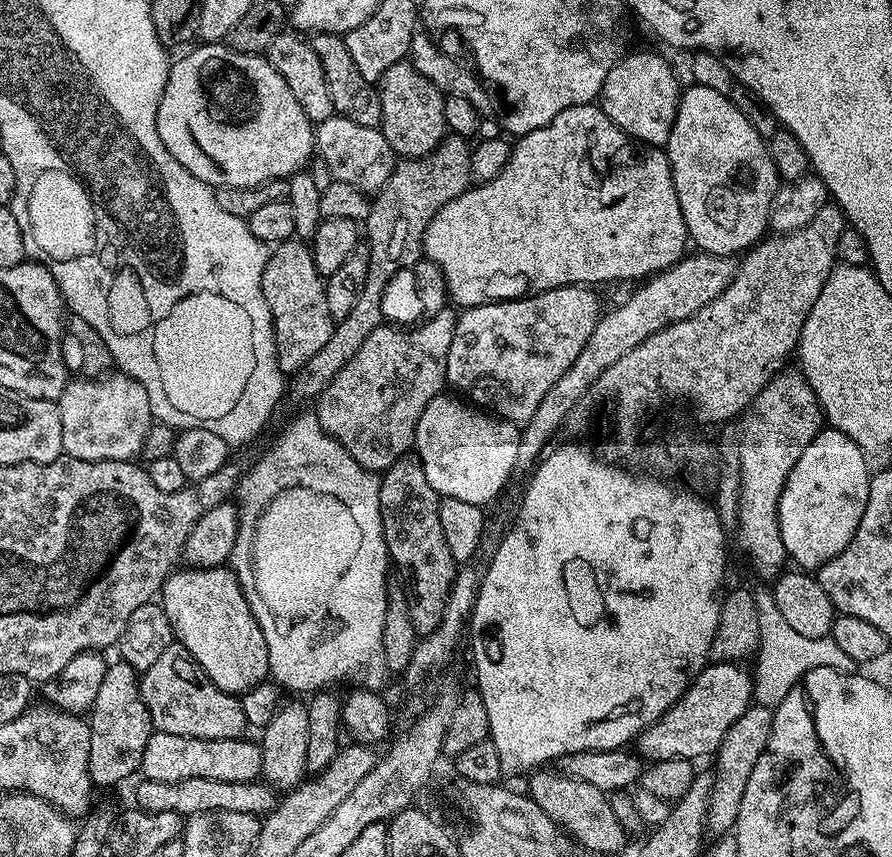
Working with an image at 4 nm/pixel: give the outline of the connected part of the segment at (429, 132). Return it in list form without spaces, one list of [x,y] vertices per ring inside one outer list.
[[[408,60],[395,63],[386,70],[377,83],[377,92],[382,102],[379,129],[384,133],[386,142],[390,142],[396,151],[397,157],[415,158],[431,154],[444,139],[448,127],[444,113],[445,93],[428,78],[418,74]]]

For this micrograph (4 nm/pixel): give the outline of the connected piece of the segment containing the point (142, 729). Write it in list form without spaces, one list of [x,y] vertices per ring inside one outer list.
[[[123,662],[109,663],[106,678],[102,678],[102,686],[98,690],[98,698],[94,698],[94,706],[90,710],[90,758],[88,773],[93,785],[108,788],[111,784],[120,784],[132,775],[140,772],[142,750],[146,750],[146,742],[152,737],[154,729],[148,718],[146,702],[142,702],[140,693],[140,676],[132,667]]]

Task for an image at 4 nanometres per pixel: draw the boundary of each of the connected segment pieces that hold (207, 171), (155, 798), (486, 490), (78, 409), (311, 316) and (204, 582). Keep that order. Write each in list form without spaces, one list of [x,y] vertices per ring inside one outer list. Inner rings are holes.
[[[204,42],[199,46],[201,48],[193,47],[188,50],[193,50],[193,52],[186,53],[177,64],[175,61],[168,69],[168,81],[164,87],[162,98],[158,102],[158,118],[156,119],[156,129],[158,138],[162,138],[162,146],[166,146],[166,150],[171,156],[178,162],[182,162],[182,166],[186,166],[186,170],[190,170],[190,174],[194,174],[194,178],[213,186],[229,184],[239,188],[253,188],[271,180],[288,180],[295,176],[307,165],[304,163],[311,156],[313,159],[314,125],[306,118],[302,106],[298,106],[298,98],[294,98],[290,86],[286,86],[286,78],[282,78],[282,74],[278,74],[278,70],[274,70],[272,63],[263,55],[253,54],[248,50],[237,50],[224,42]]]
[[[186,778],[182,782],[154,782],[141,779],[136,788],[135,807],[154,814],[178,814],[190,817],[199,812],[236,810],[238,814],[265,817],[278,803],[277,793],[267,782],[218,782],[215,778]]]
[[[448,395],[434,397],[422,410],[416,427],[415,455],[420,457],[430,486],[441,497],[488,506],[507,486],[512,472],[517,471],[521,429],[509,420],[501,420],[455,395]]]
[[[112,375],[69,379],[58,401],[65,457],[135,461],[143,453],[146,436],[154,423],[150,398],[146,398],[146,390],[134,378]]]
[[[293,238],[275,245],[269,251],[266,270],[262,270],[262,294],[266,298],[266,306],[270,306],[272,325],[276,335],[276,357],[280,369],[286,374],[291,374],[306,366],[326,342],[330,342],[330,334],[334,321],[330,314],[330,306],[326,306],[326,290],[324,289],[325,277],[321,276],[318,266],[314,266],[311,247],[299,238]]]
[[[191,566],[173,571],[164,581],[162,603],[166,618],[170,618],[172,635],[184,649],[202,666],[202,670],[211,678],[212,684],[223,692],[243,694],[254,686],[265,683],[269,679],[268,647],[266,638],[246,602],[246,594],[238,582],[231,567],[194,568]]]

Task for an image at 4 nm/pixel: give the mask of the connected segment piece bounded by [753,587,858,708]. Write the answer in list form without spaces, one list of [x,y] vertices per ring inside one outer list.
[[[760,588],[753,591],[755,605],[758,606],[759,646],[756,652],[756,668],[754,667],[753,699],[755,703],[771,708],[779,704],[805,674],[810,670],[826,668],[837,669],[839,672],[855,672],[858,665],[856,660],[839,649],[831,636],[807,638],[791,629],[783,617],[777,603],[774,602],[771,589]]]

